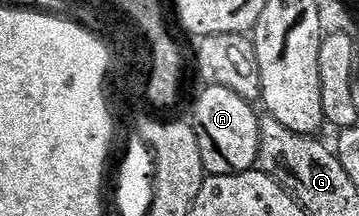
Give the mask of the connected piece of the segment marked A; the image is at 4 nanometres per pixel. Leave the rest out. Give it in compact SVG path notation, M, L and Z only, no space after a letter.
M212 85L197 99L191 122L199 141L200 157L208 176L232 175L239 171L252 171L263 151L263 127L257 124L254 104L226 87Z

